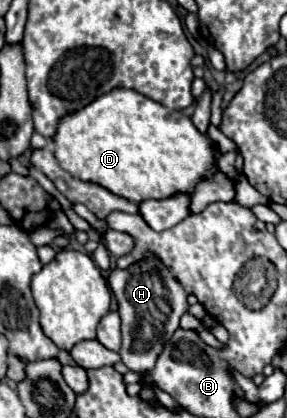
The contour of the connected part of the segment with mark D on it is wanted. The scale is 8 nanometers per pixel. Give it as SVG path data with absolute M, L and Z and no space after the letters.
M113 88L81 110L65 114L53 136L53 154L61 168L75 178L99 184L137 204L175 192L191 192L195 180L203 172L211 172L211 156L215 156L207 136L183 112L167 110L127 88Z

